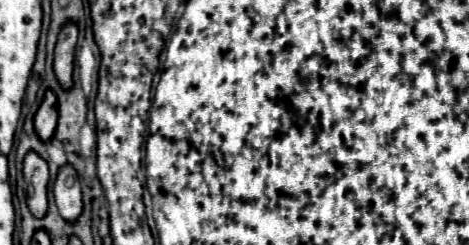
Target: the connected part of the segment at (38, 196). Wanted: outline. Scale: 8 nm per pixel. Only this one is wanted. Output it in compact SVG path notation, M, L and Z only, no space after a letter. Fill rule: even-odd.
M33 150L23 160L23 176L25 176L25 194L29 210L33 212L33 216L41 218L47 212L49 168L47 162Z

